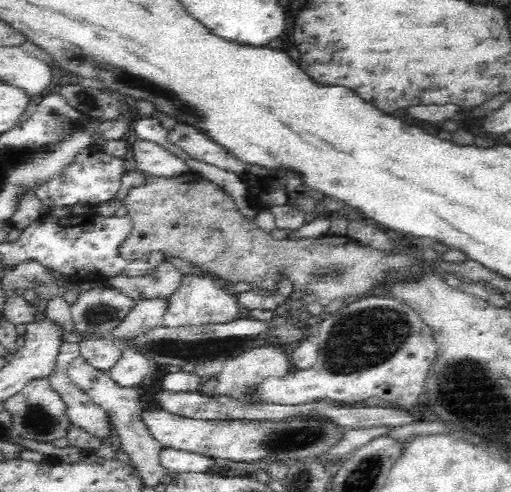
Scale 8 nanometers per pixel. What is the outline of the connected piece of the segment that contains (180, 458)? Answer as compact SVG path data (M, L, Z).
M172 447L161 450L160 460L165 468L168 468L174 473L221 472L221 467L216 464L214 458L208 458L206 455L195 452L176 450Z

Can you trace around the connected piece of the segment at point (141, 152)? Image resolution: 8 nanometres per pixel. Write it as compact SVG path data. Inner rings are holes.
M138 139L132 146L138 169L152 176L176 178L191 171L186 162L160 147L157 143Z

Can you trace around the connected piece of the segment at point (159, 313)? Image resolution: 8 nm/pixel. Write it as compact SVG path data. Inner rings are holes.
M146 298L135 301L130 312L120 321L120 324L112 331L113 336L138 336L148 332L150 328L163 322L166 314L169 298Z

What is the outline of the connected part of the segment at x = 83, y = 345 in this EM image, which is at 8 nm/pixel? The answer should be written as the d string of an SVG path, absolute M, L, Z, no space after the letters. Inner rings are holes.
M102 337L84 340L80 342L79 347L81 349L81 355L94 368L107 373L120 360L123 351L113 341Z

